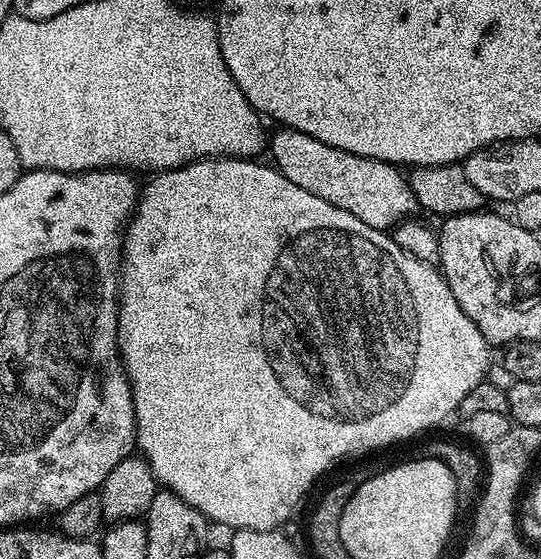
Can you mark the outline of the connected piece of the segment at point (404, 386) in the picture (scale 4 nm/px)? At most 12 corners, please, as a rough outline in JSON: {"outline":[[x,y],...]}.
{"outline":[[261,160],[142,185],[136,449],[277,530],[491,347],[436,265]]}

